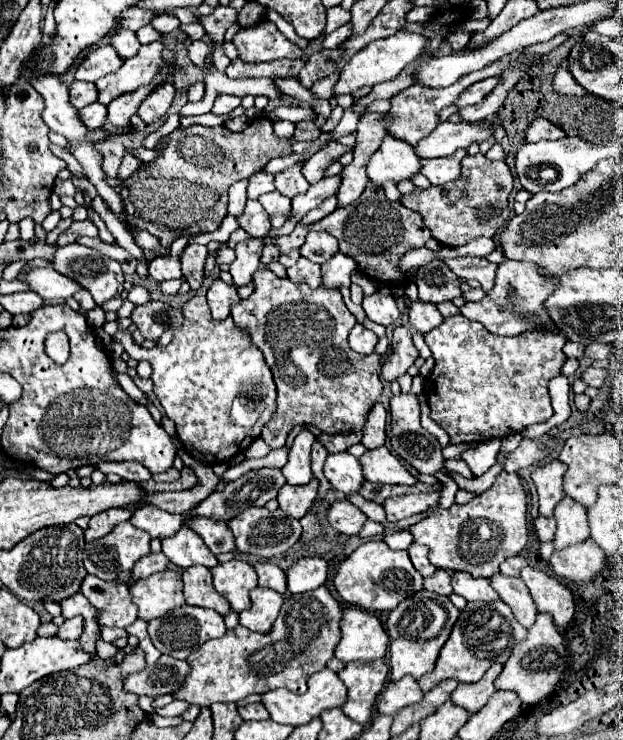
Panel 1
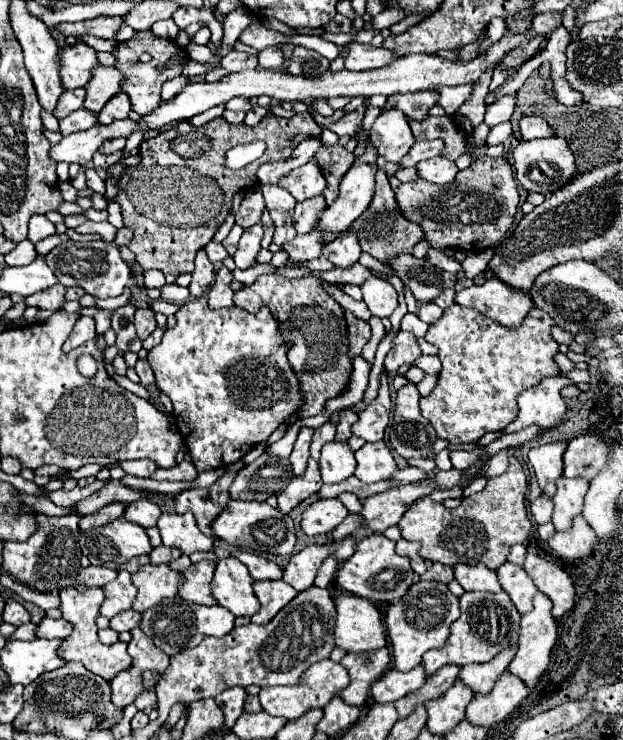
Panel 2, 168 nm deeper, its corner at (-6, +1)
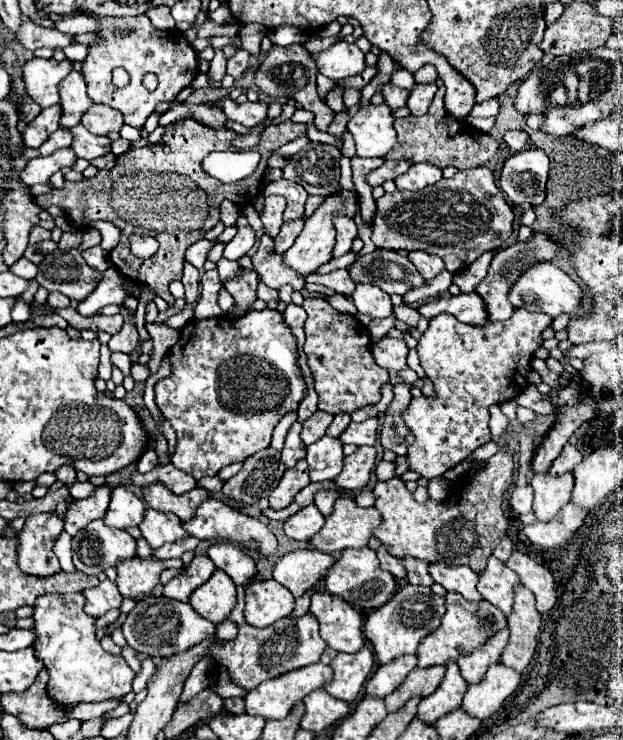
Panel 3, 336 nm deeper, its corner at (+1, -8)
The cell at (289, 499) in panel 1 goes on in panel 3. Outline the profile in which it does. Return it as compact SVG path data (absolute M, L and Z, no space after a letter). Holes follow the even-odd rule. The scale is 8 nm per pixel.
M298 460L296 466L288 468L280 480L280 484L276 486L276 490L270 492L268 496L268 502L270 502L270 508L274 510L280 510L280 508L286 508L294 496L310 484L310 478L308 478L308 466L306 466L306 460Z

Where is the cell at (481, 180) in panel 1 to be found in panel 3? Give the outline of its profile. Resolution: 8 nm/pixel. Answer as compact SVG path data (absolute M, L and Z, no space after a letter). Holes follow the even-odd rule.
M486 166L470 168L470 170L458 170L452 178L440 180L424 190L396 190L392 194L384 194L376 200L376 216L372 218L372 242L378 248L386 250L424 250L430 254L438 254L446 270L456 274L464 268L468 268L478 256L490 250L498 250L504 240L512 234L512 222L514 214L512 208L506 204L502 192L494 184L494 174Z

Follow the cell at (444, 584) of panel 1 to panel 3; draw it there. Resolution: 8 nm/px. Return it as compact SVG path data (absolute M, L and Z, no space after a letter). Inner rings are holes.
M406 556L406 558L402 560L402 564L404 564L406 572L408 572L406 580L408 580L410 584L432 586L432 578L430 578L430 574L428 574L428 564L424 564L422 560L416 560L416 558L412 558L412 556Z

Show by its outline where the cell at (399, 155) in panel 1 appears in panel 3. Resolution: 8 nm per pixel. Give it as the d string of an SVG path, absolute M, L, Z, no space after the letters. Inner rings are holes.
M368 104L360 108L346 124L346 130L354 136L358 156L362 158L382 158L396 146L396 130L392 126L394 118L388 104Z

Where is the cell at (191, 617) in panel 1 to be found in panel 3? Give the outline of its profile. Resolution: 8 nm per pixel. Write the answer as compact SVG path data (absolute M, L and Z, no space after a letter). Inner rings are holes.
M148 596L148 598L136 602L134 610L126 616L126 620L122 624L122 632L124 632L124 638L130 648L134 648L142 654L148 654L154 660L160 660L164 656L172 656L176 652L188 650L194 644L202 642L206 636L216 632L216 626L212 622L204 620L202 616L198 616L186 602L170 600L166 596L160 596L160 598Z

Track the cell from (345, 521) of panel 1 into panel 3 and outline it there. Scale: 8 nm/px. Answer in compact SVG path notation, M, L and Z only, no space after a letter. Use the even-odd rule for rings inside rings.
M304 506L284 522L284 532L292 540L308 542L324 526L324 516L316 506Z

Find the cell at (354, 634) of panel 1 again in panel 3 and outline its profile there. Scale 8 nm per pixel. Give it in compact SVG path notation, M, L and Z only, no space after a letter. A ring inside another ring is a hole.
M312 592L312 604L308 610L320 624L320 636L326 644L338 652L358 652L364 646L362 616L342 598Z

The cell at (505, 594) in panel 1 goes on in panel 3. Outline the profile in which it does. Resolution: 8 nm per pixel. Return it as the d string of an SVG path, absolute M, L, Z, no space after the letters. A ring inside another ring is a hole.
M492 554L488 558L488 566L484 568L484 572L478 572L476 588L484 600L494 604L508 616L512 612L512 596L514 596L514 586L518 582L520 582L518 576Z

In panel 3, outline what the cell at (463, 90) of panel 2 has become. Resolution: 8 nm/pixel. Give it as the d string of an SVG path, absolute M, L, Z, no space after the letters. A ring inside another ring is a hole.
M416 84L408 96L408 110L412 116L422 116L428 112L428 106L436 94L436 84Z

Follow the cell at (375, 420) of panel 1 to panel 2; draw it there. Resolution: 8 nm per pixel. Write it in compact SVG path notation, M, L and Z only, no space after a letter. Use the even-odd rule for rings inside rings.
M381 375L379 395L359 415L359 421L353 425L353 435L361 437L365 441L381 441L385 427L389 423L389 411L391 411L389 387L387 387L385 375Z

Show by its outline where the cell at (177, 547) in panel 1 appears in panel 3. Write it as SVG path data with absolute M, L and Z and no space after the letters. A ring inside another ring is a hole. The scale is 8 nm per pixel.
M152 508L144 512L144 520L140 522L138 528L152 548L160 548L166 542L176 542L188 536L188 532L180 526L180 520L176 514L160 512Z

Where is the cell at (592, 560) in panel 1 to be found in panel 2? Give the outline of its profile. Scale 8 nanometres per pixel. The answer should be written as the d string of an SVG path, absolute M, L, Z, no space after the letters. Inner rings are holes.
M577 517L569 531L555 533L549 539L549 547L561 559L571 559L571 561L587 557L593 551L595 543L597 543L597 535L583 517Z

